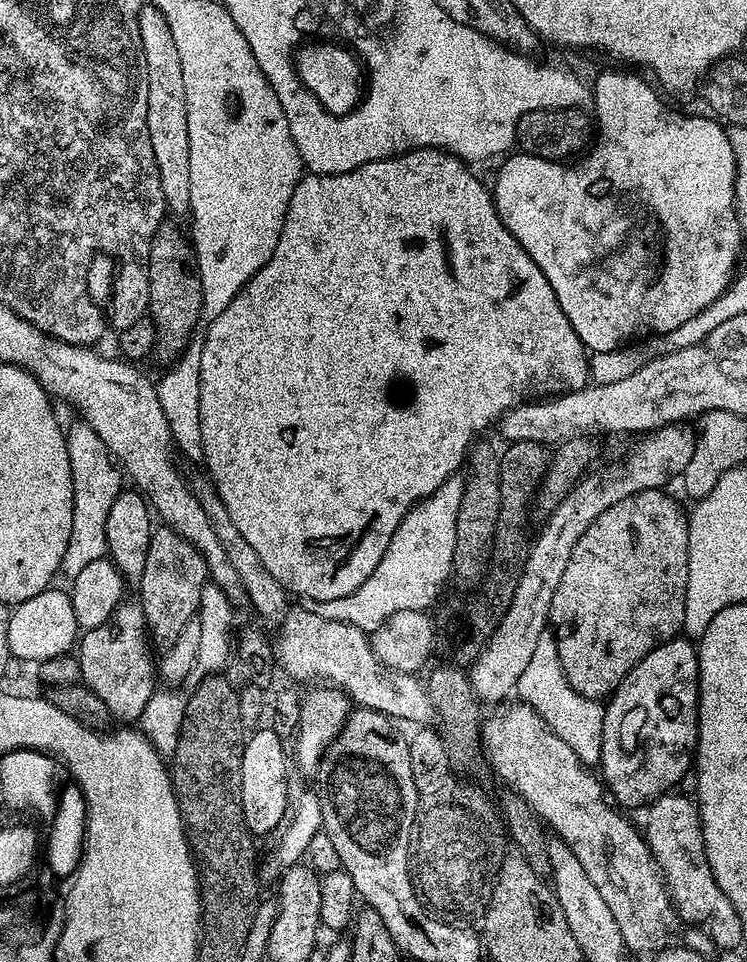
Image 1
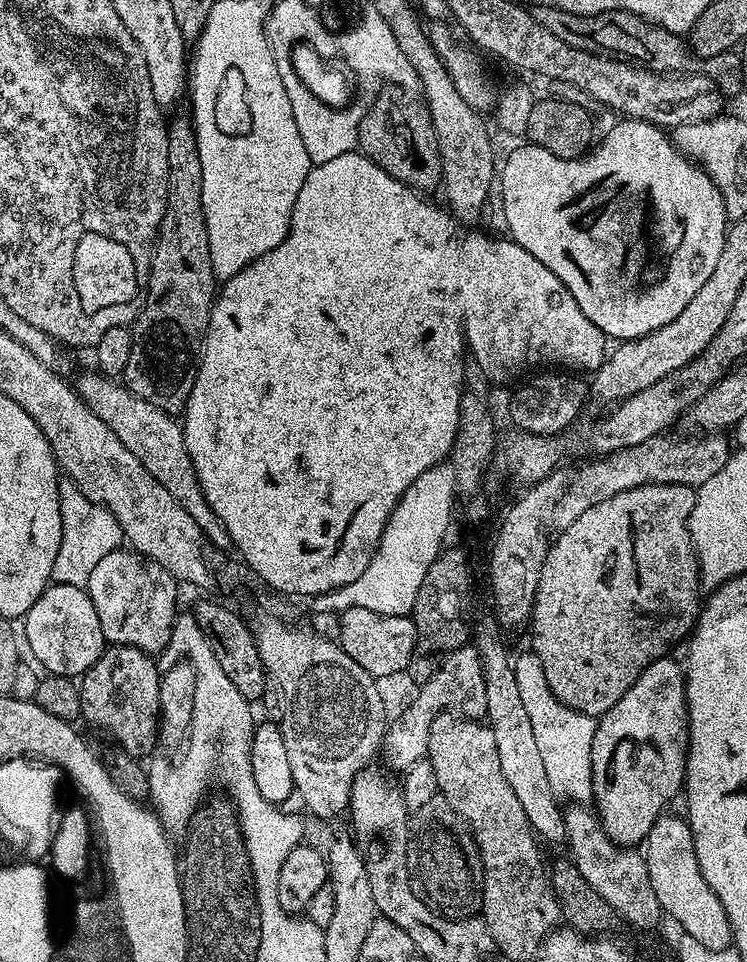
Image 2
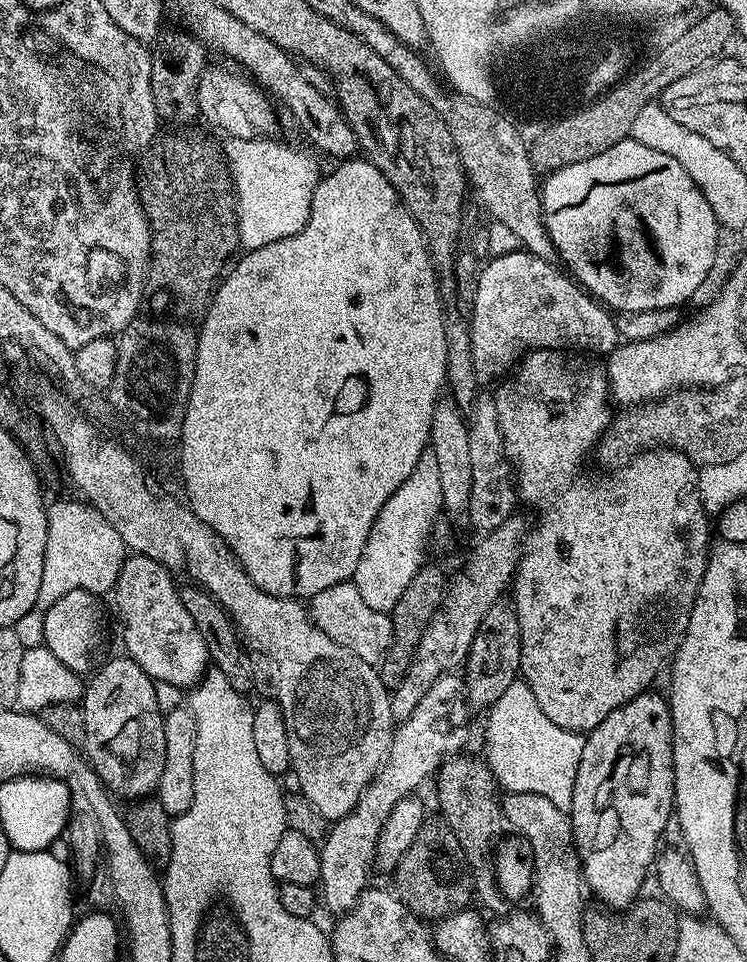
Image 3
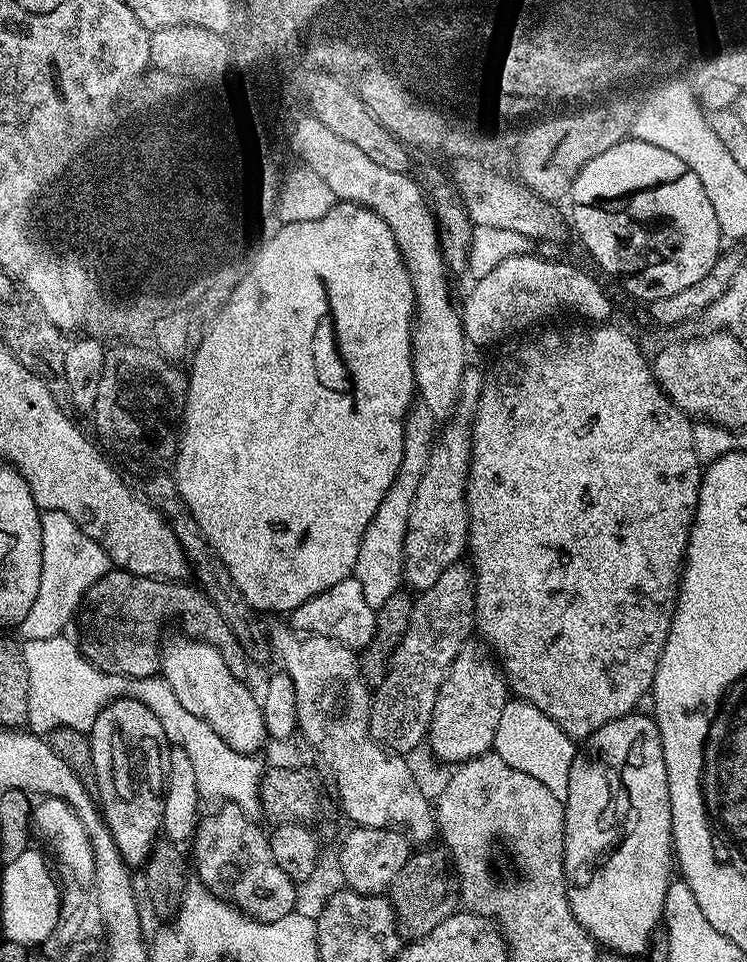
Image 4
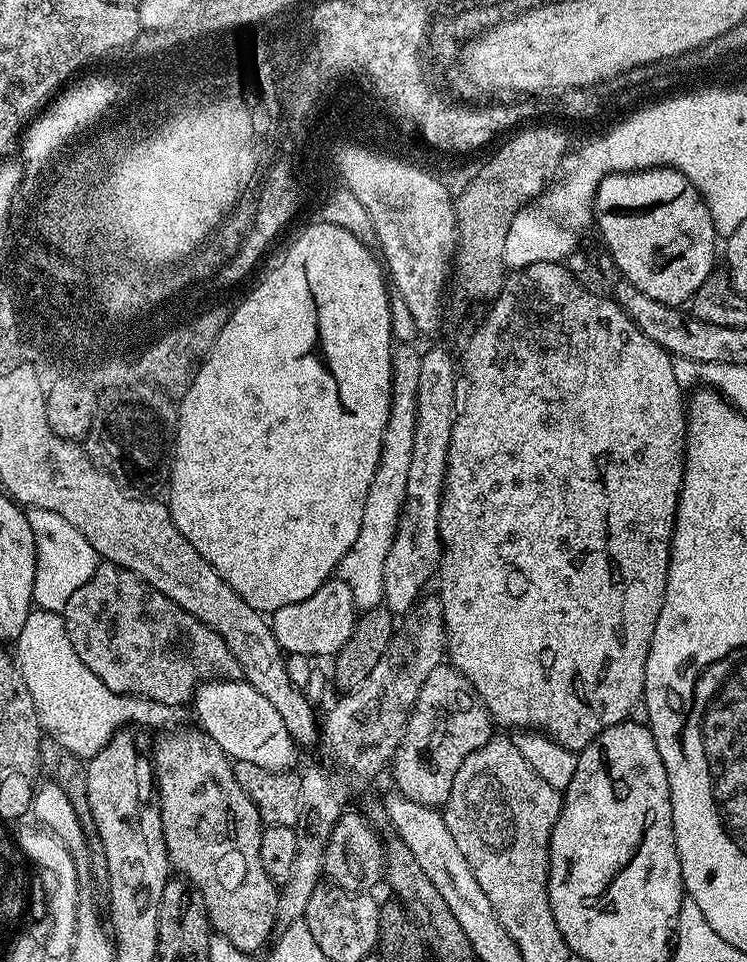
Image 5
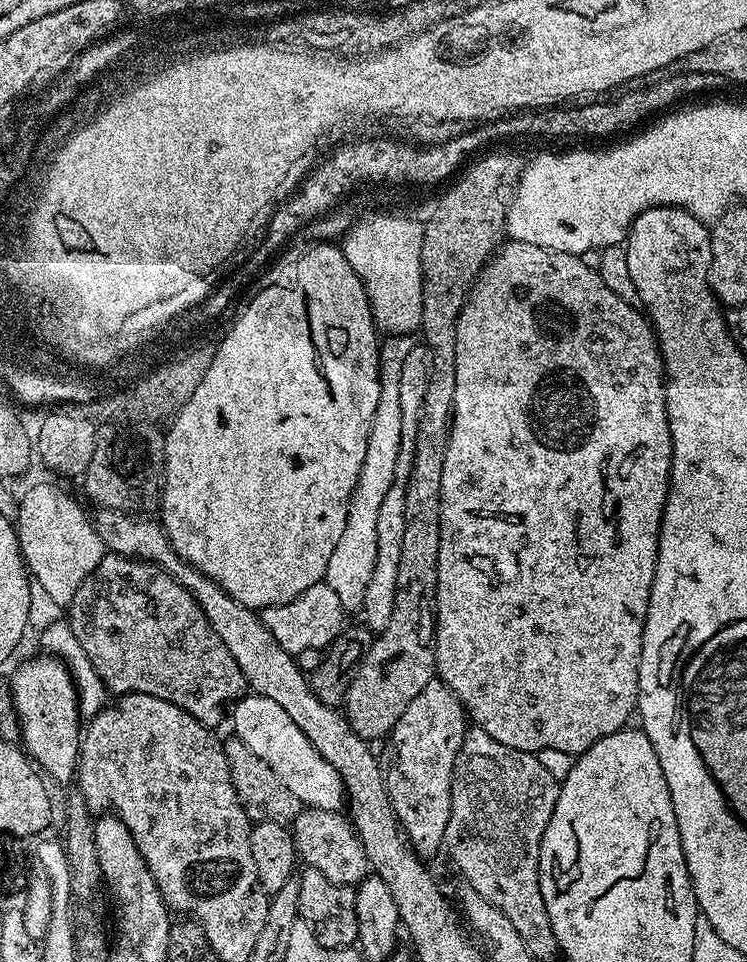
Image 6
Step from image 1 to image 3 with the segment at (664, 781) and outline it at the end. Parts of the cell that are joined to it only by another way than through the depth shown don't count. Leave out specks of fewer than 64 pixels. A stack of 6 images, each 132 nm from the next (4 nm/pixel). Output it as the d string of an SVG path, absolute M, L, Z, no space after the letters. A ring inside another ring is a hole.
M649 690L618 706L614 714L584 736L582 762L578 762L578 778L574 778L570 819L576 852L580 855L580 871L587 891L591 895L593 892L605 909L624 910L636 903L644 879L653 871L663 831L674 813L675 803L672 715L667 699L656 690Z

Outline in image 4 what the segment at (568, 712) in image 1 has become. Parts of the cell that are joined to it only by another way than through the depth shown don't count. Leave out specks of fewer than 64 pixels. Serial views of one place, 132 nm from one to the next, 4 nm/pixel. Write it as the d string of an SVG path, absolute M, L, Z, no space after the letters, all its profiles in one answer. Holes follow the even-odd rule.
M519 698L509 699L508 705L502 710L502 718L498 721L498 730L494 734L491 751L496 752L498 758L506 762L506 766L514 766L514 770L522 770L522 774L530 774L530 778L542 782L542 786L546 786L546 790L550 790L554 798L559 800L566 798L570 786L570 766L574 762L578 748L572 737L567 736L550 718L546 718L546 714L538 710L538 706L527 704L525 700Z

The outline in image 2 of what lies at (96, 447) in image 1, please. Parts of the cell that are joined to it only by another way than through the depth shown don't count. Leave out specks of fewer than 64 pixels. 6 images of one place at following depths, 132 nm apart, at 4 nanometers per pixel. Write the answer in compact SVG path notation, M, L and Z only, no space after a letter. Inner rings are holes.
M61 479L58 498L62 514L62 546L58 546L58 558L54 558L52 580L58 584L83 588L90 582L94 566L98 566L106 554L121 547L120 527L114 514L110 514L110 510L106 510L102 504L90 502L90 498L78 490L73 480Z

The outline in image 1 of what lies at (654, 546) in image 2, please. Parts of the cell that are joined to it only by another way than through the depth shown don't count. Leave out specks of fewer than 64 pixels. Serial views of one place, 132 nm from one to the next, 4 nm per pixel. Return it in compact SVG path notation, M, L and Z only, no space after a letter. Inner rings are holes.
M658 488L642 490L630 498L622 498L622 502L614 502L610 510L598 514L590 530L578 538L578 546L574 546L574 554L570 554L562 582L558 582L558 590L554 590L550 624L554 629L562 670L570 686L591 700L603 701L611 697L622 678L626 678L626 674L630 674L650 650L667 640L677 639L684 627L688 516L666 493Z

